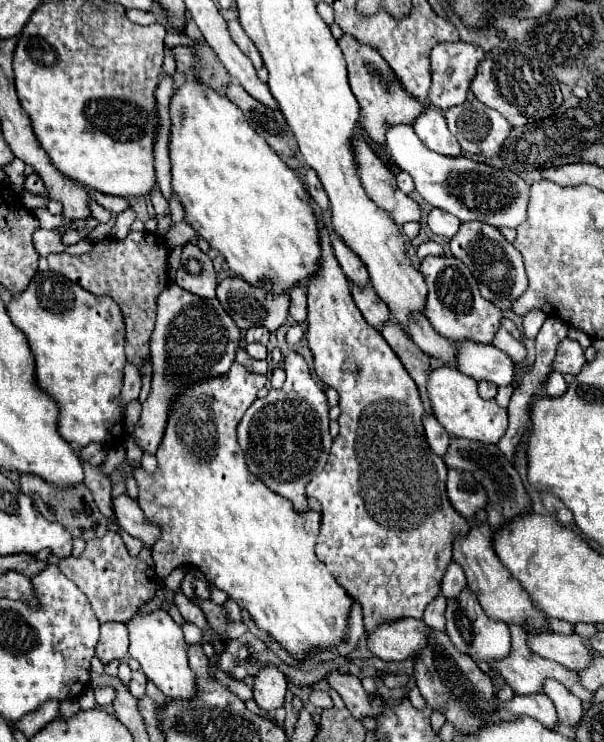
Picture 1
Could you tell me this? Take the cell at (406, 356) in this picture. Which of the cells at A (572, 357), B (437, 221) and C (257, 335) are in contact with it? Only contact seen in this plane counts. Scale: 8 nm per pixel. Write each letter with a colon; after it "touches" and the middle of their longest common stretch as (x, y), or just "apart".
A: apart
B: apart
C: apart

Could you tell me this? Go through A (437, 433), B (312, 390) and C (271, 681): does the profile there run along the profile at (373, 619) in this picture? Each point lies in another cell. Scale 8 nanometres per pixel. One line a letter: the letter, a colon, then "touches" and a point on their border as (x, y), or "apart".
A: touches (427, 440)
B: touches (318, 380)
C: apart

